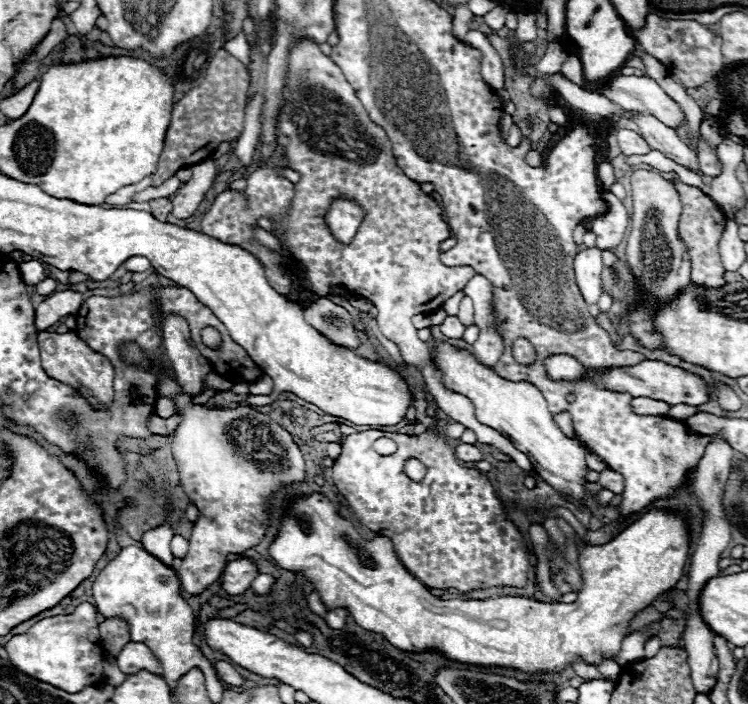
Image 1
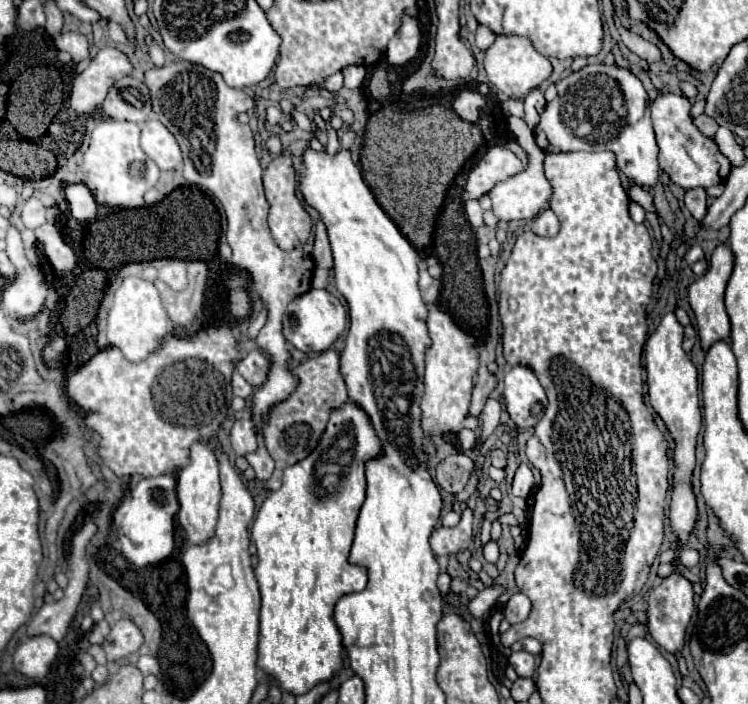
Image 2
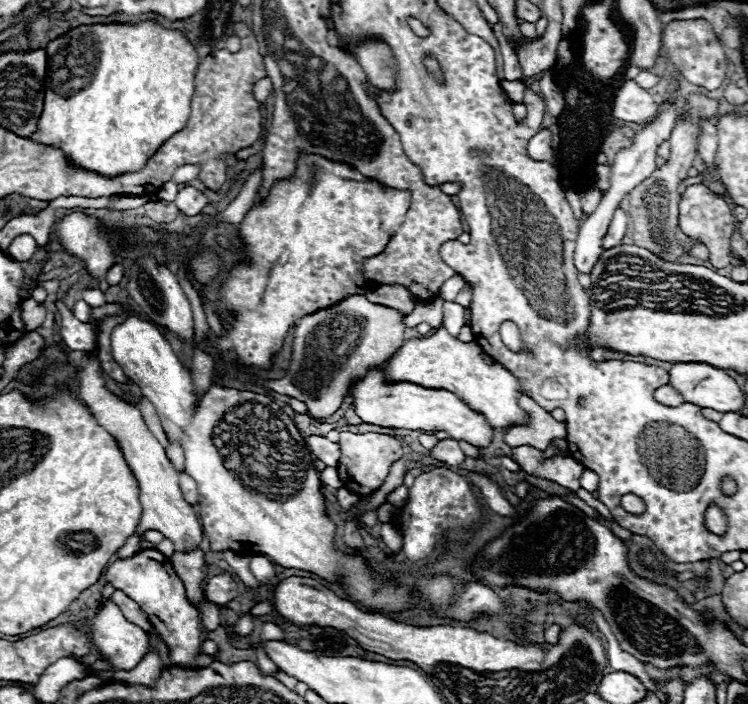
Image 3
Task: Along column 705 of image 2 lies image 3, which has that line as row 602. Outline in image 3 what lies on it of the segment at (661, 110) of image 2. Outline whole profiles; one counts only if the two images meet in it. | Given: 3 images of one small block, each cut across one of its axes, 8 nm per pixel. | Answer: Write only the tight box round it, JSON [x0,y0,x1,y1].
[102,550,202,668]

